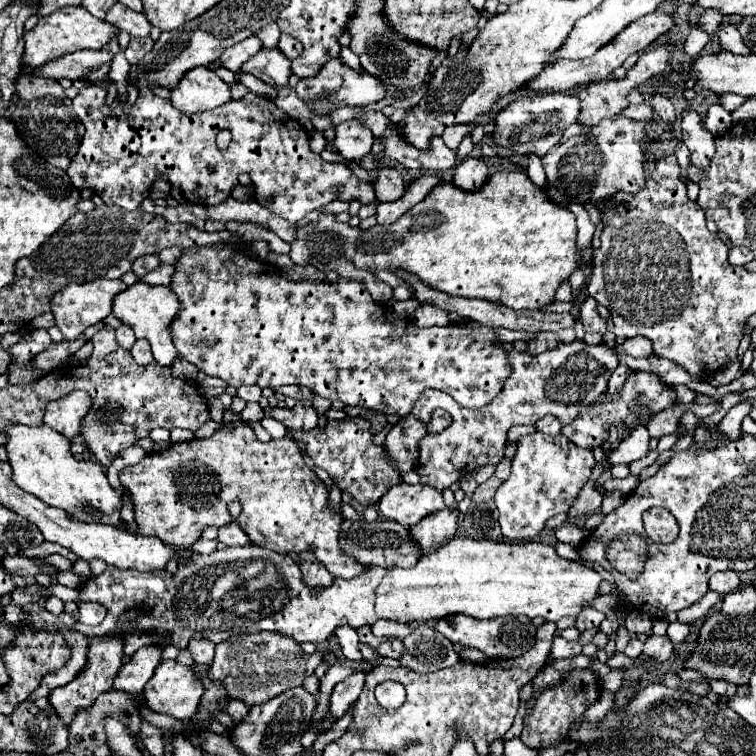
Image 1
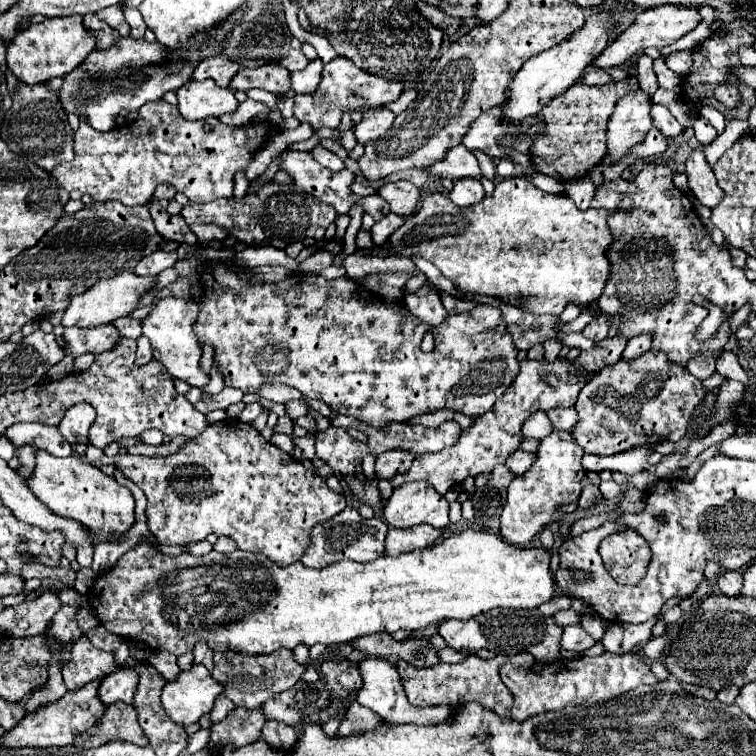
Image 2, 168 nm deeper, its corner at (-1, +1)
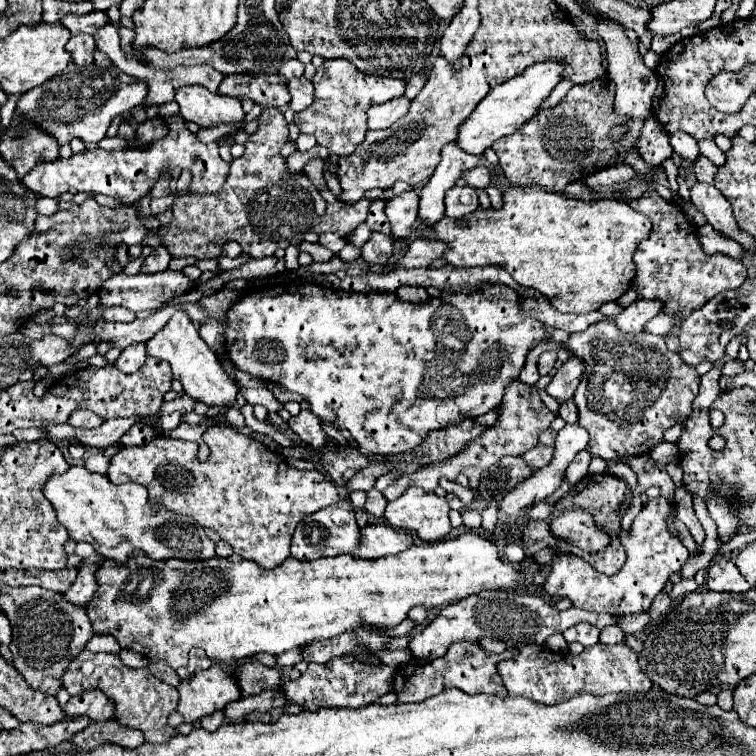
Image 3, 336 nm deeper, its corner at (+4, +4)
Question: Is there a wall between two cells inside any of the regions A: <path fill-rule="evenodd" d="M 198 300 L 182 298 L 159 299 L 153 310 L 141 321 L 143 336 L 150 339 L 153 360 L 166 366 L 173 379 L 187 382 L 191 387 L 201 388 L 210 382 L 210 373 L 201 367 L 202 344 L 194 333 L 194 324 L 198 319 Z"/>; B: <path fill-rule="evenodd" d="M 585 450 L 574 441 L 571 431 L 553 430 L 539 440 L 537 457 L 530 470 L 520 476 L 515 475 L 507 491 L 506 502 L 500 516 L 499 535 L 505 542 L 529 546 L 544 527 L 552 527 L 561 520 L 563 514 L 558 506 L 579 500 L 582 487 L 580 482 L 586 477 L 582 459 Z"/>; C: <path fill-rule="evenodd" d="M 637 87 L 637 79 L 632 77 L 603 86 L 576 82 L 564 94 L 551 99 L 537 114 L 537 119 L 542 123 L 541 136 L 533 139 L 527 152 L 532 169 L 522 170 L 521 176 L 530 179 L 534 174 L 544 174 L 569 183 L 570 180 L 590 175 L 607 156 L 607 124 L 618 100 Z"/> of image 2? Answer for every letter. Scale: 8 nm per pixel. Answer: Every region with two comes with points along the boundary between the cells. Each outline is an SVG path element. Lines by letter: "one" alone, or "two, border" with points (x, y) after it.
A: one
B: one
C: one

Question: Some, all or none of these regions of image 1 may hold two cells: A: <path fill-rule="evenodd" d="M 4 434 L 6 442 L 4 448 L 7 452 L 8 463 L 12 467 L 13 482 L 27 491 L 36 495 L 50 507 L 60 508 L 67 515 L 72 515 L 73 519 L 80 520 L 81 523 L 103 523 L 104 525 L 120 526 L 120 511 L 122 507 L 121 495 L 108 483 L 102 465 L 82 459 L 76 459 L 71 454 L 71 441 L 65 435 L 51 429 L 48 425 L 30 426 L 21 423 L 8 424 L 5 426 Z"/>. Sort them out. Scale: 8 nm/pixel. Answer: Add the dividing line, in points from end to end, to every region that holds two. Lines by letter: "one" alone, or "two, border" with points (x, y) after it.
A: one

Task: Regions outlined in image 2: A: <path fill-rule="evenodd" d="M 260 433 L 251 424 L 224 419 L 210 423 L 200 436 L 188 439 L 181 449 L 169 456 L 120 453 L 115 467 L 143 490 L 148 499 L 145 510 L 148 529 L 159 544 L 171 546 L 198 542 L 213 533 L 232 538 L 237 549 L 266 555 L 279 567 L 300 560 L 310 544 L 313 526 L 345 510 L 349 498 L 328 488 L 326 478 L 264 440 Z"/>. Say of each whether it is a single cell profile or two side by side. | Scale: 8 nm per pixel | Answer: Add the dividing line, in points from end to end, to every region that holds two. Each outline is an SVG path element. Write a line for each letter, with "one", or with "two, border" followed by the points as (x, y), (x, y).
A: one

